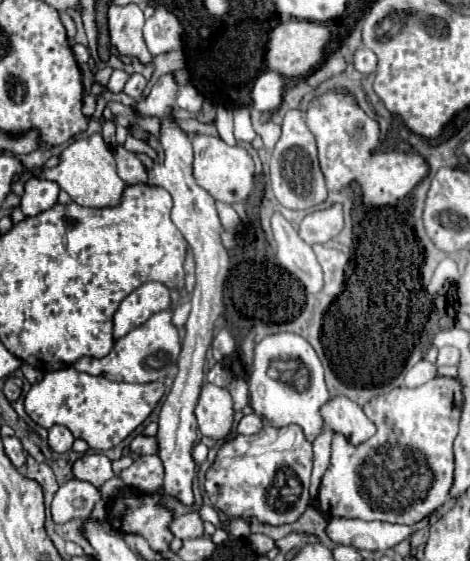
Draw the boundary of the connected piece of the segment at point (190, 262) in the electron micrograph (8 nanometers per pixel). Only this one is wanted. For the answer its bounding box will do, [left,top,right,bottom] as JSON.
[184,251,194,293]

